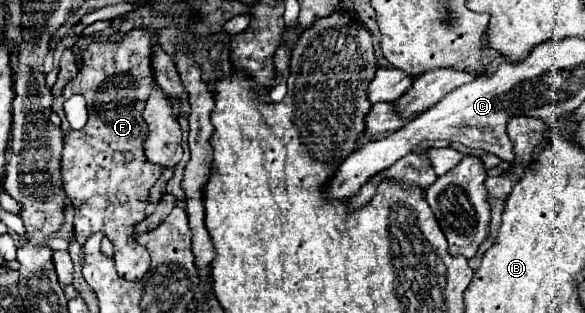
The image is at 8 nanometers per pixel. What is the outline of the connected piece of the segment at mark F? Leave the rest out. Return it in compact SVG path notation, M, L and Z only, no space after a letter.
M133 30L121 44L111 42L93 42L83 52L83 70L65 86L63 100L71 98L73 94L81 94L87 100L89 120L81 130L73 130L65 122L63 106L57 102L53 110L61 116L61 130L65 132L63 138L63 158L61 158L61 174L63 174L63 186L67 196L71 198L71 204L75 206L75 238L79 244L83 244L91 234L105 232L107 238L113 242L117 272L123 274L127 280L141 280L145 272L149 270L151 259L147 250L137 242L129 242L129 236L133 232L133 226L145 218L145 208L149 204L149 190L155 186L159 176L163 174L161 166L155 166L153 162L147 162L145 154L139 154L139 148L143 148L143 108L139 102L145 102L149 98L151 88L155 86L153 74L151 74L151 52L153 52L153 40L147 30Z

